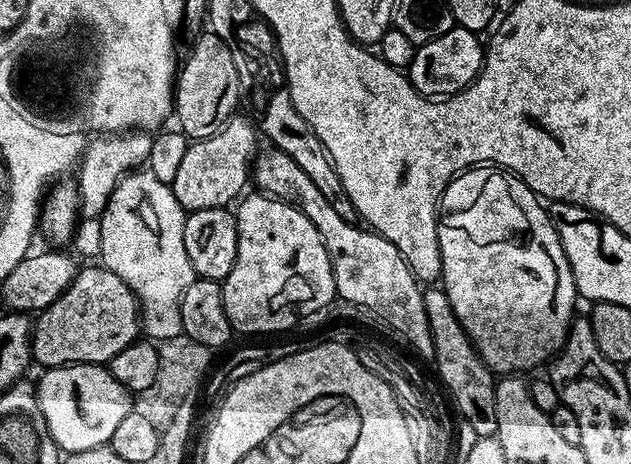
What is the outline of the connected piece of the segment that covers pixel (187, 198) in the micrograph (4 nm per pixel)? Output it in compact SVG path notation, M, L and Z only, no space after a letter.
M233 114L210 138L189 143L178 174L170 185L174 198L178 198L185 213L228 208L245 191L243 188L250 184L250 173L258 152L258 129L252 120L250 122L240 115Z

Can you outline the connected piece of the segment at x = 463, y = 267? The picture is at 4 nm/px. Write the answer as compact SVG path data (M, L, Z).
M477 166L461 172L460 175L455 176L448 183L444 193L440 195L436 237L440 247L440 257L442 258L442 266L440 267L442 287L444 293L450 298L450 306L454 310L454 314L458 314L466 334L472 339L472 344L476 347L476 353L484 359L485 364L496 374L524 374L527 368L536 368L543 360L545 362L551 361L554 353L564 345L564 340L568 336L568 327L574 319L572 311L576 308L576 300L578 301L574 274L570 270L566 250L562 250L562 242L552 224L549 209L547 207L543 208L543 206L545 207L541 197L531 192L519 176L514 176L511 172L501 170L496 166Z

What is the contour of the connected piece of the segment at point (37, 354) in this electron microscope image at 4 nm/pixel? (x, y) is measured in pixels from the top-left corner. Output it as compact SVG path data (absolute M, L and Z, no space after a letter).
M81 267L72 280L72 285L35 317L32 330L32 359L37 365L44 364L45 369L63 368L69 364L107 365L108 361L114 358L114 354L118 354L118 350L126 350L126 346L136 343L141 335L140 306L136 303L136 295L130 290L130 286L108 268L95 267Z

